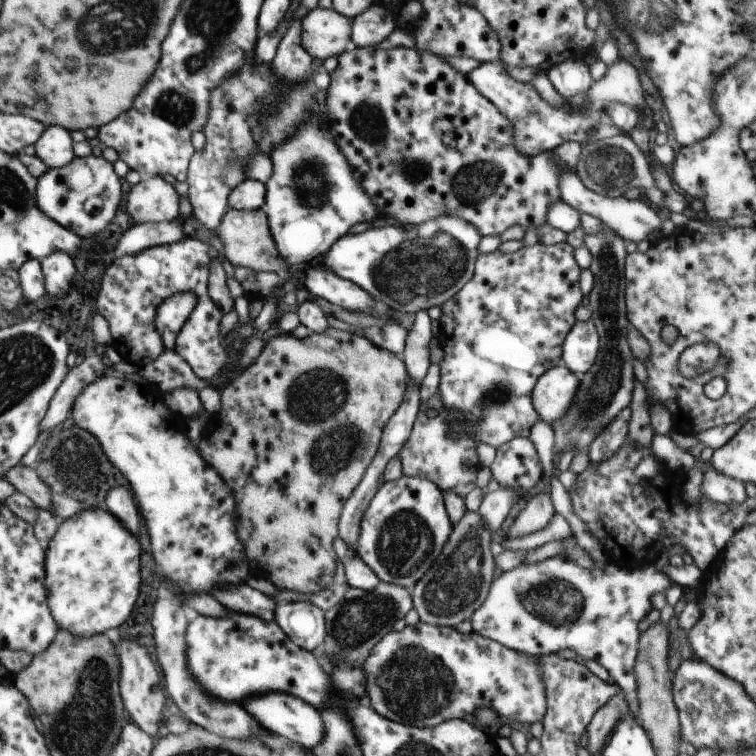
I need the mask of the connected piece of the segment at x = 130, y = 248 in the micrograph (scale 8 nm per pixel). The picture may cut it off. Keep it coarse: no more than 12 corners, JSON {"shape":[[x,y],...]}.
{"shape":[[182,223],[132,224],[114,259],[184,240]]}

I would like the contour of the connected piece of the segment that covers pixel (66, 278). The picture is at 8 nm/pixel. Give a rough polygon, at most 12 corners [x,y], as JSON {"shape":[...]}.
{"shape":[[56,250],[40,264],[45,292],[62,298],[78,278],[73,257]]}

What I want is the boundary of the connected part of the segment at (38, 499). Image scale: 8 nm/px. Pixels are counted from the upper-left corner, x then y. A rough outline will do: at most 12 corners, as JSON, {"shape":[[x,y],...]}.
{"shape":[[18,464],[5,479],[28,496],[40,510],[49,511],[53,492],[32,467]]}

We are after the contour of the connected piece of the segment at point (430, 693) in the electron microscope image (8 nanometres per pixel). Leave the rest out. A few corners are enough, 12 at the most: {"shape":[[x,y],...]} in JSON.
{"shape":[[422,621],[361,668],[380,716],[481,731],[546,714],[536,657]]}

